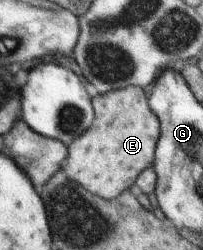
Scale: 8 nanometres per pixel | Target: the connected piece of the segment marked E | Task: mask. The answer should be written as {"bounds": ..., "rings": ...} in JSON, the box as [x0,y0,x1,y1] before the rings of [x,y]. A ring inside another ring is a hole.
{"bounds":[62,86,160,200],"rings":[[[139,86],[120,87],[115,91],[98,94],[92,99],[92,105],[95,109],[95,121],[81,137],[68,145],[68,156],[62,171],[67,177],[81,183],[93,195],[110,200],[129,189],[135,183],[135,177],[153,163],[156,143],[160,136],[160,121],[155,112],[149,109],[147,90]]]}

